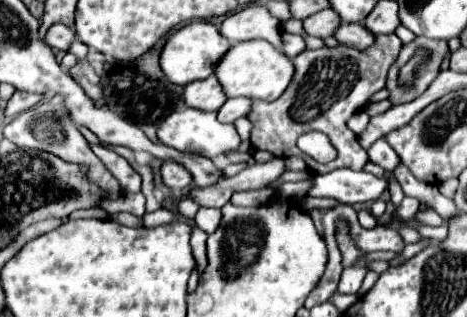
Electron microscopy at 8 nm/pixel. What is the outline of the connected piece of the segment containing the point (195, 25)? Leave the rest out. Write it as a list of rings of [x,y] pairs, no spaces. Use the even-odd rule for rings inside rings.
[[[193,21],[179,31],[175,31],[163,51],[161,51],[161,69],[167,75],[167,79],[175,85],[189,85],[191,81],[207,79],[215,73],[215,65],[219,63],[219,57],[231,49],[231,43],[219,33],[219,27],[207,21]]]

